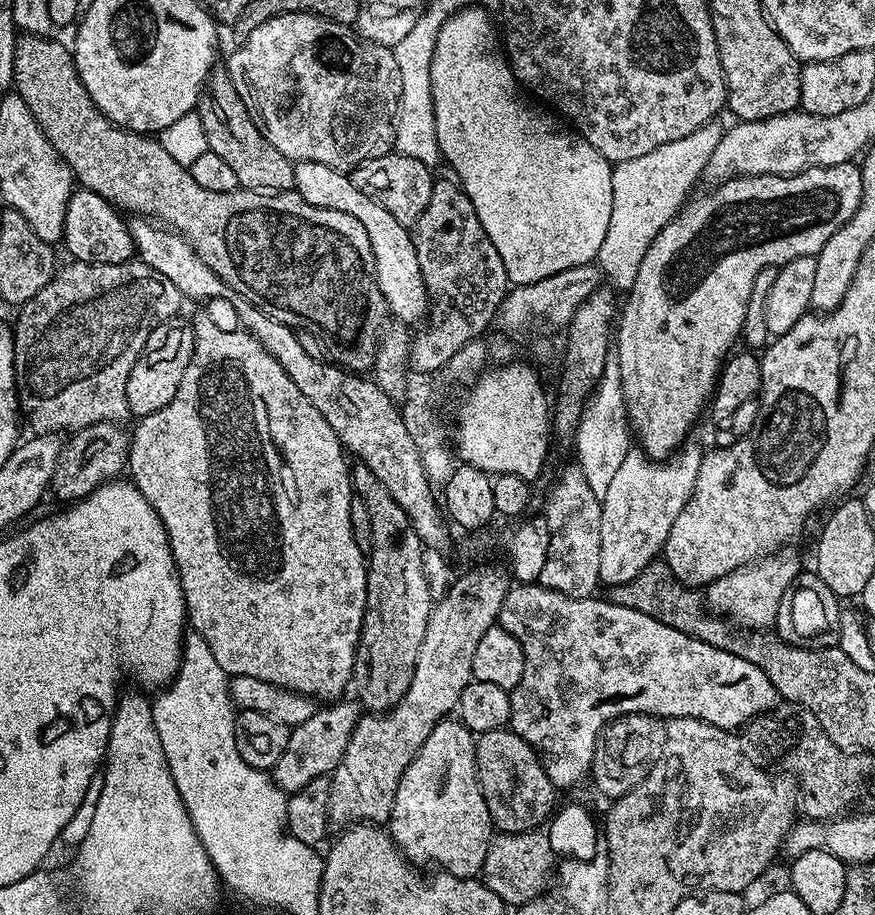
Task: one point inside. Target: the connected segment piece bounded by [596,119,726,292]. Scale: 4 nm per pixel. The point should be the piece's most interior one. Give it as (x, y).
(648, 192)

